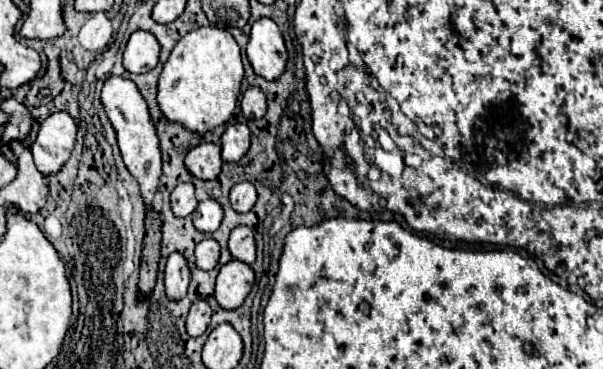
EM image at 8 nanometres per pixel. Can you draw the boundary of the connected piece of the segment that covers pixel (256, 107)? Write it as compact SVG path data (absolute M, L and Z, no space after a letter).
M249 88L249 90L243 94L241 110L243 110L243 116L245 116L247 120L259 120L259 118L265 114L265 110L267 110L265 94L263 94L259 88Z

